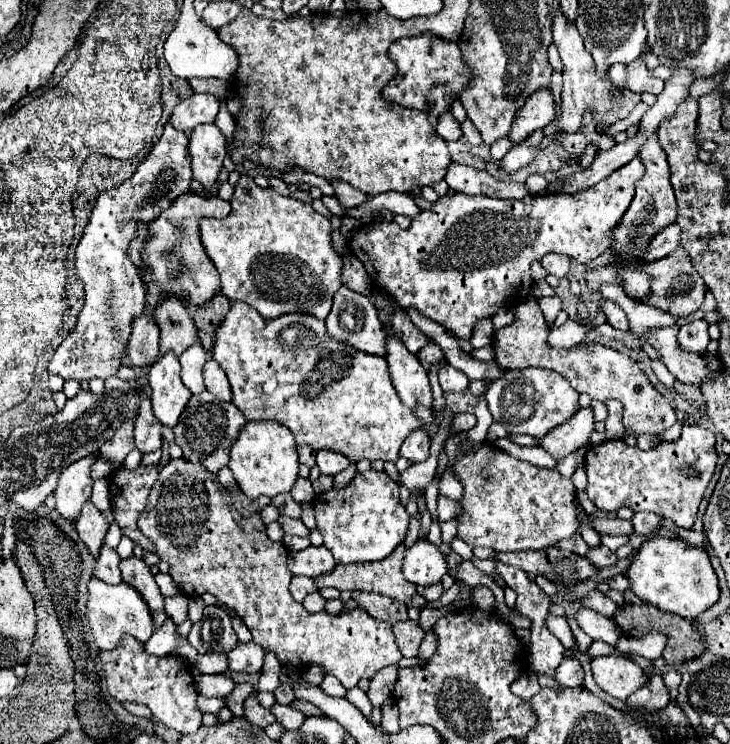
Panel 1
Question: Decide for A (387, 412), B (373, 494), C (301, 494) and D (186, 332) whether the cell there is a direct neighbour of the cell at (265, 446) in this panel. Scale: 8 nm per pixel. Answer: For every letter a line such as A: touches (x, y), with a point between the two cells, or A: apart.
A: touches (279, 423)
B: apart
C: touches (293, 484)
D: apart

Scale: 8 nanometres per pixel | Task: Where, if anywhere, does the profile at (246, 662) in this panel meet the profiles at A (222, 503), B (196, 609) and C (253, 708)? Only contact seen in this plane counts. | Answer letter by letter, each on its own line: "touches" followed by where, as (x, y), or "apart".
A: touches (259, 645)
B: apart
C: apart

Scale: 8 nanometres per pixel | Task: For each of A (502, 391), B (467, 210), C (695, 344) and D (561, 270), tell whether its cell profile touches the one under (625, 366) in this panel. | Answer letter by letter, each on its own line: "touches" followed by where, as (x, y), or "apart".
A: touches (549, 369)
B: touches (520, 301)
C: apart
D: apart

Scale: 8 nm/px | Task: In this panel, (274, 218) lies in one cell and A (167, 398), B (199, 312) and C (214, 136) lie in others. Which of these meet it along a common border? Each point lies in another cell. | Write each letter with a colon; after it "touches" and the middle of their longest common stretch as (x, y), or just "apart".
A: apart
B: touches (225, 296)
C: apart

